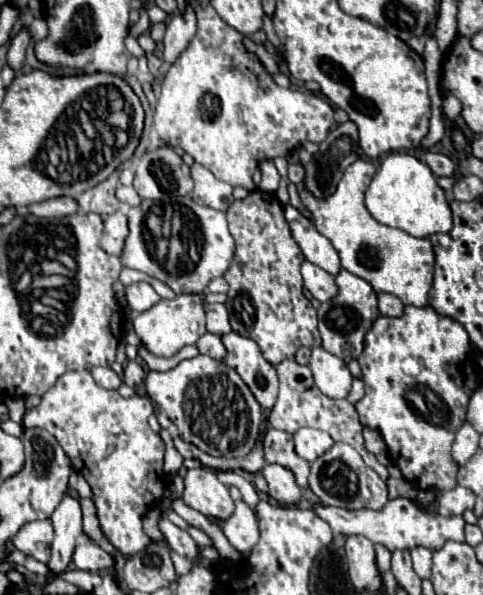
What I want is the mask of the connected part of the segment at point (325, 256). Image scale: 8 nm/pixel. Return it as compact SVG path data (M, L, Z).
M290 203L284 207L284 217L290 225L294 241L300 245L306 261L318 265L320 269L328 271L330 275L336 275L340 271L340 257L334 249L334 245L318 233L314 223L306 219L296 207Z

